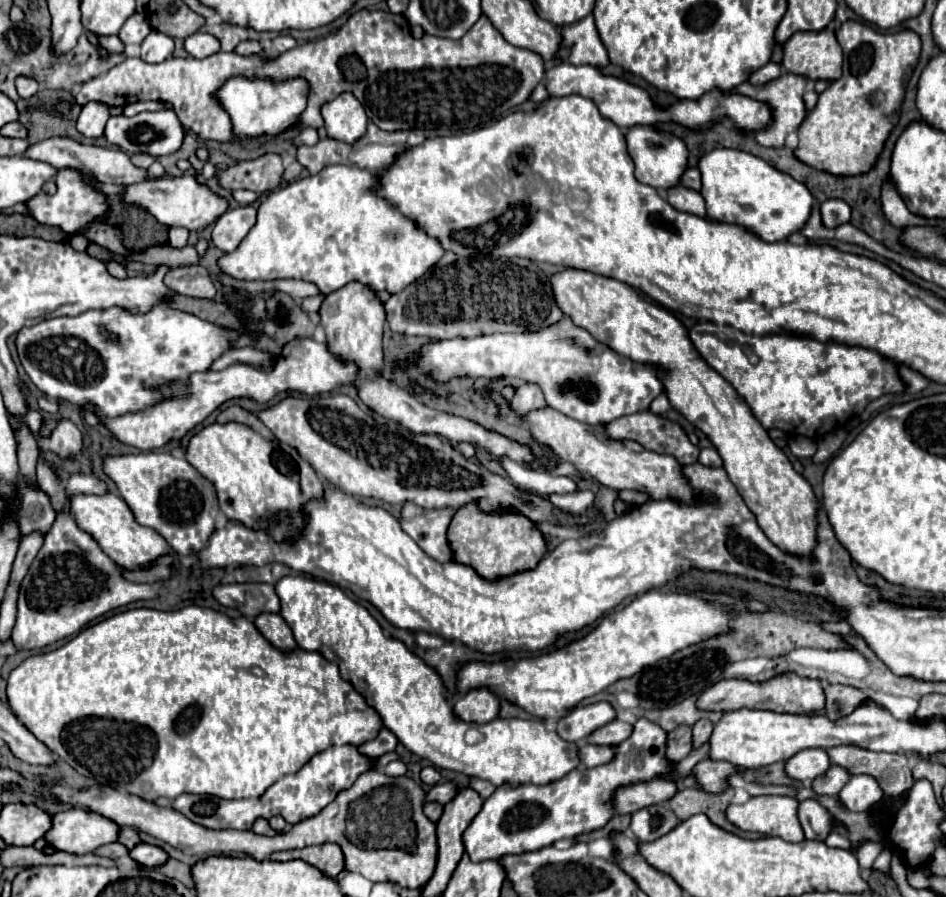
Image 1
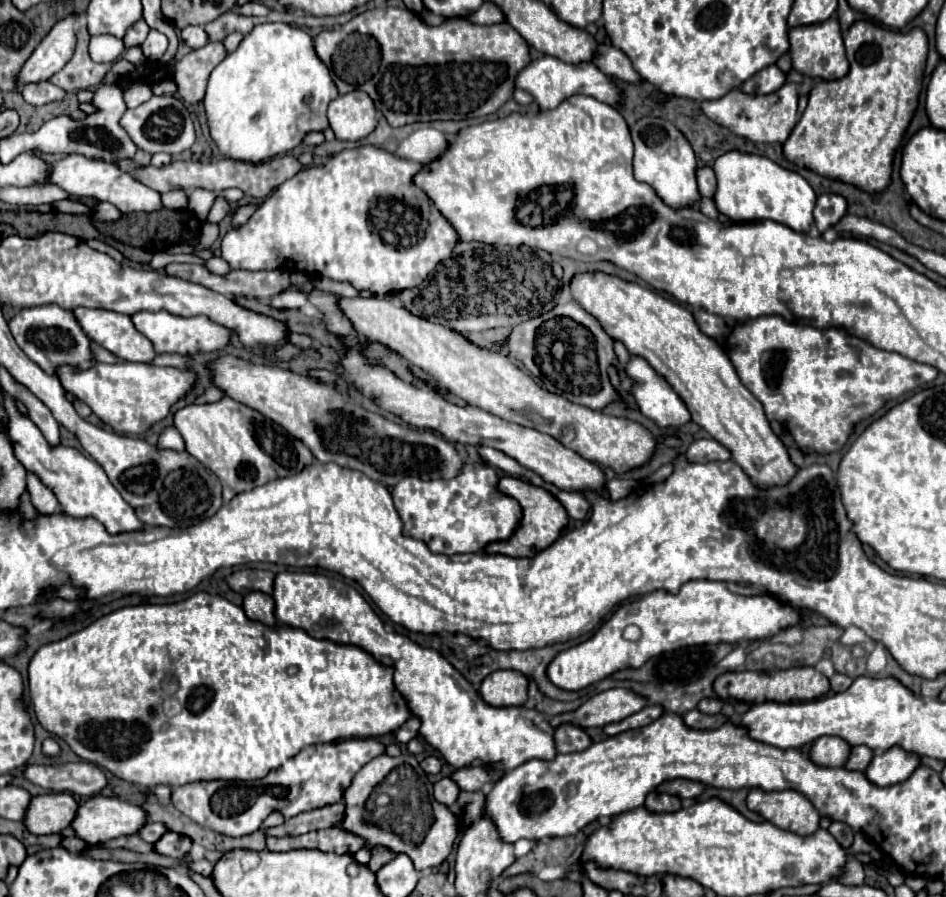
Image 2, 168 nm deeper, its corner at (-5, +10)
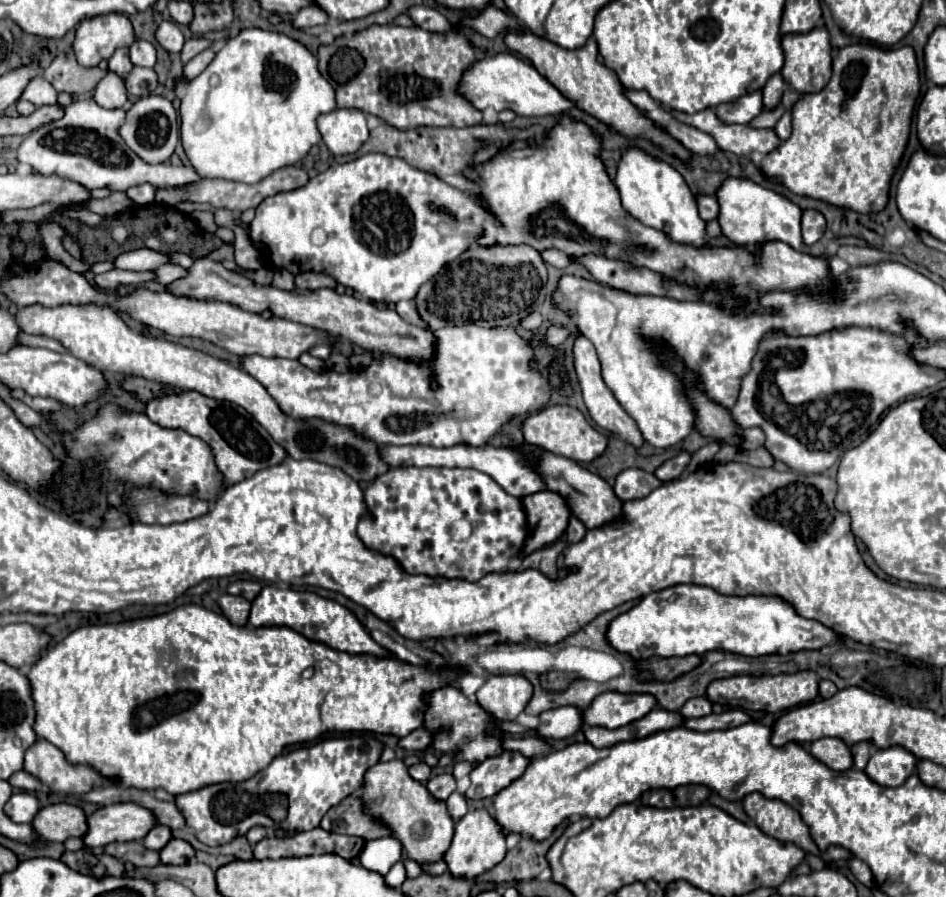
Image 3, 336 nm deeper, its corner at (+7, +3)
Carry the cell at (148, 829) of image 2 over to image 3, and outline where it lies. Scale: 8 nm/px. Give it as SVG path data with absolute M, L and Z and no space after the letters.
M156 825L146 837L144 837L144 845L148 849L162 849L168 841L172 839L172 829L166 825Z

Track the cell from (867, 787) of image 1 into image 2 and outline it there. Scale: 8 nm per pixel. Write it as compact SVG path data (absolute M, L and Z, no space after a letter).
M894 746L882 754L874 754L870 766L866 768L866 778L876 786L894 786L904 782L920 764L916 754L906 754L906 750Z

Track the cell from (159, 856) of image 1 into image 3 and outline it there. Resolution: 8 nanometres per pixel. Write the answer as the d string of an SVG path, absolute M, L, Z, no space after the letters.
M172 839L162 851L160 851L160 857L162 857L162 863L168 863L168 865L184 865L188 861L192 861L196 855L194 847L184 841L184 839Z

